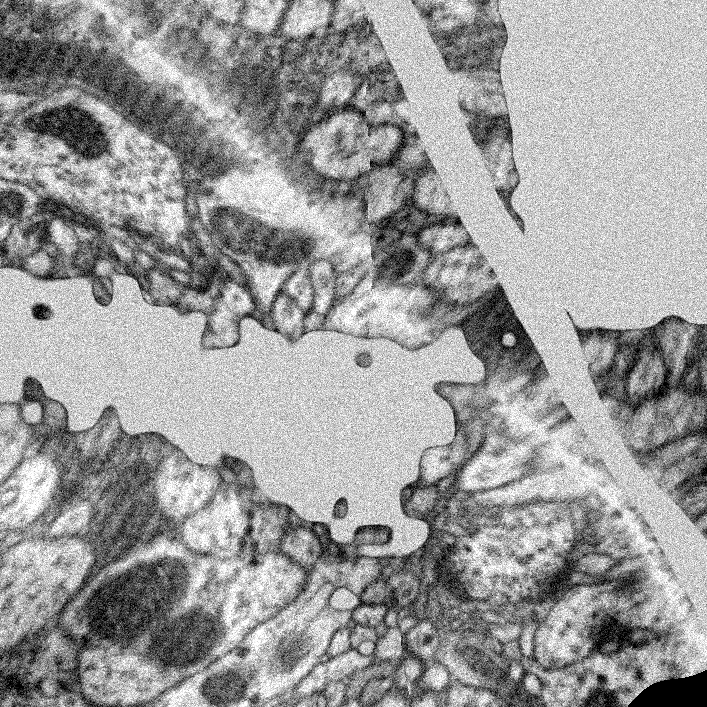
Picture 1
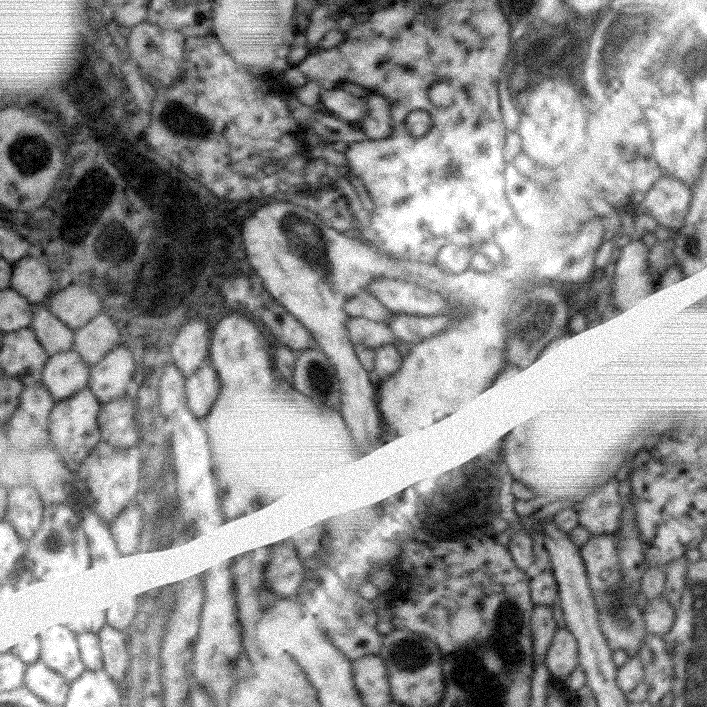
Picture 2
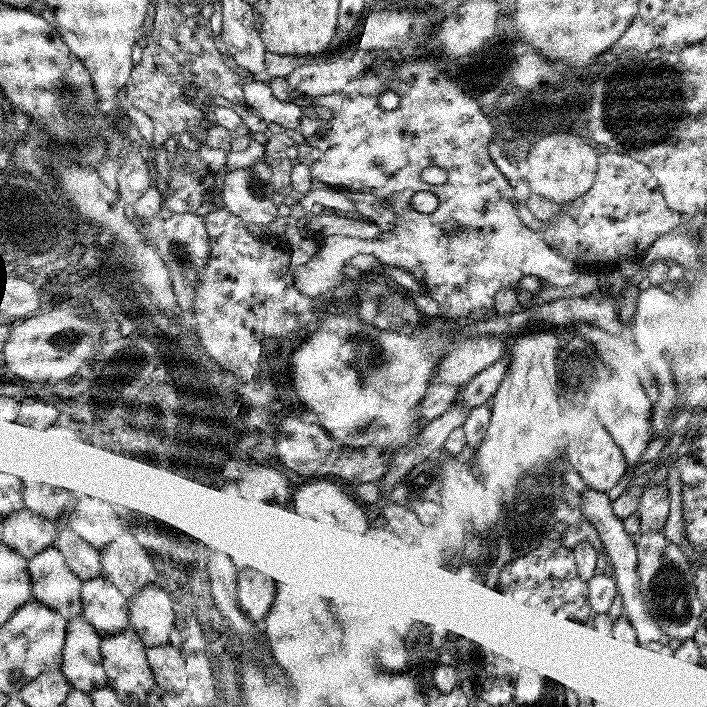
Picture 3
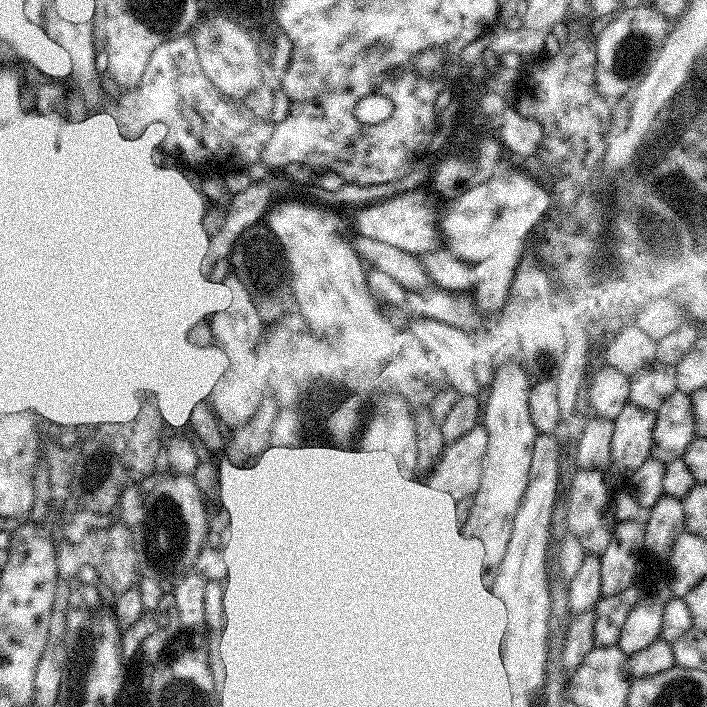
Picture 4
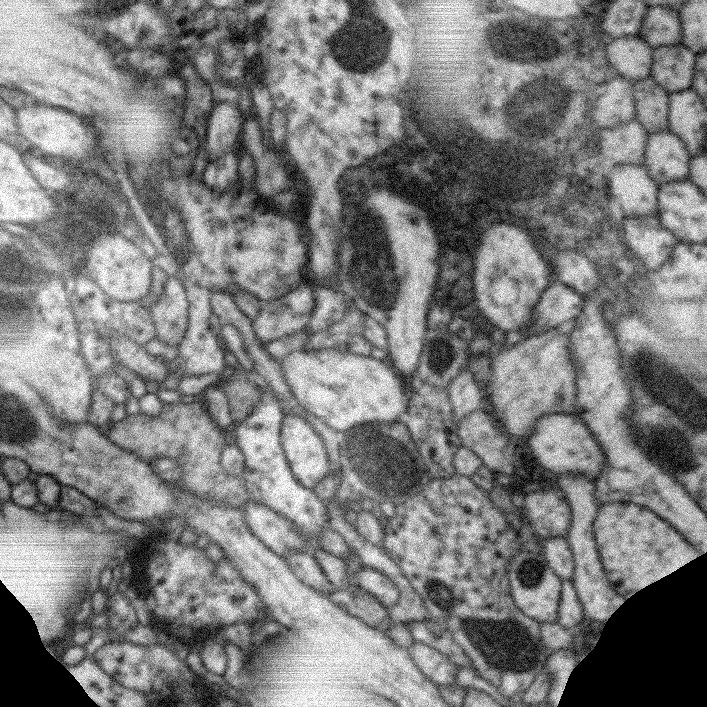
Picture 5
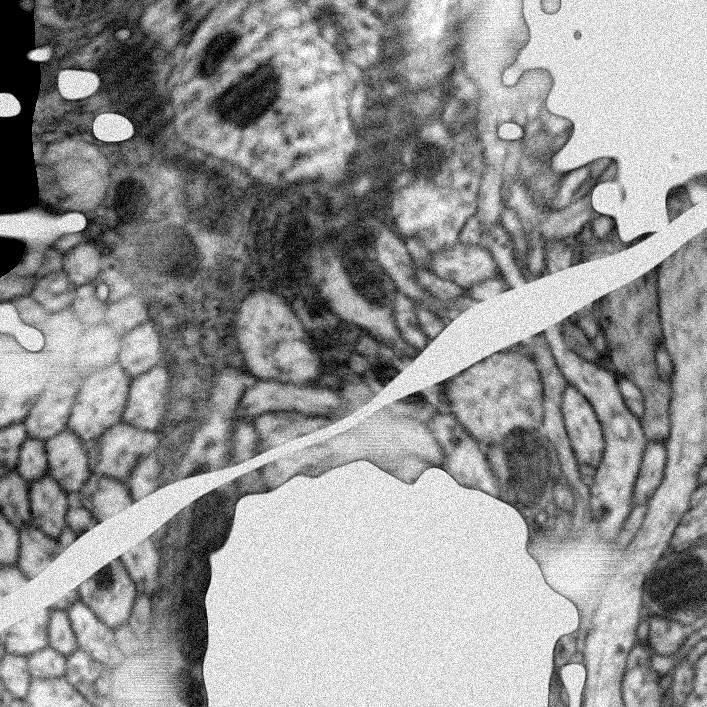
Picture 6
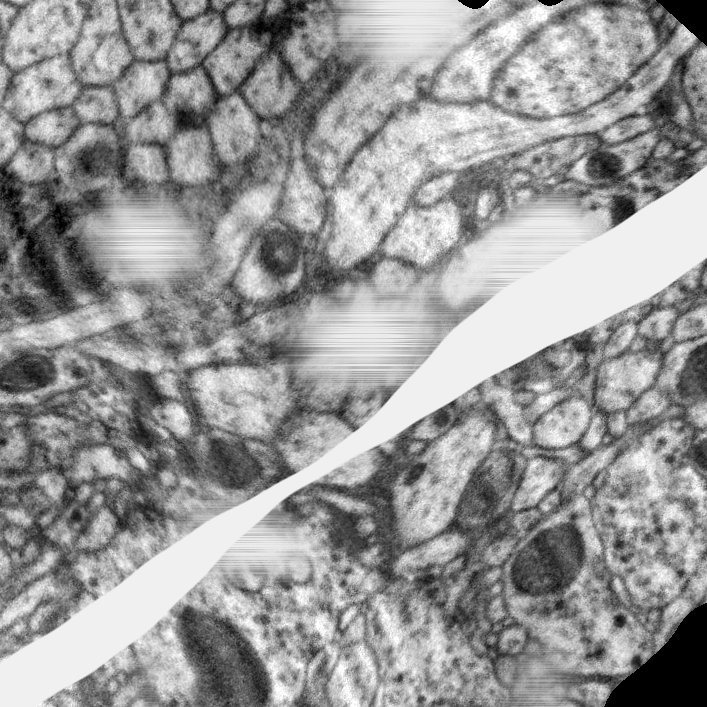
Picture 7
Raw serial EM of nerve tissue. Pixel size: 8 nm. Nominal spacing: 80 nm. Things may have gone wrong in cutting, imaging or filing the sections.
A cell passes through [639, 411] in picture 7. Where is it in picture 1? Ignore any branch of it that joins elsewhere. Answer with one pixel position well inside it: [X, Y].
[500, 462]

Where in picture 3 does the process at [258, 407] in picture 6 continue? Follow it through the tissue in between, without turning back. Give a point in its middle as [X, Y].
[256, 590]

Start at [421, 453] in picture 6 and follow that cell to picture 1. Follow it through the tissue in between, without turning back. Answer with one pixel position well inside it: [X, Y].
[443, 238]

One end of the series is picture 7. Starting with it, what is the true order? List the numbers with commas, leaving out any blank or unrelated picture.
7, 4, 3, 2, 1, 5, 6

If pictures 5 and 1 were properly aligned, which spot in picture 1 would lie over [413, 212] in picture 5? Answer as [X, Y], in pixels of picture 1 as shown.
[235, 188]

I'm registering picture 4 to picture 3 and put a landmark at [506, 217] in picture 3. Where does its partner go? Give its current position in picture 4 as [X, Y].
[297, 112]

